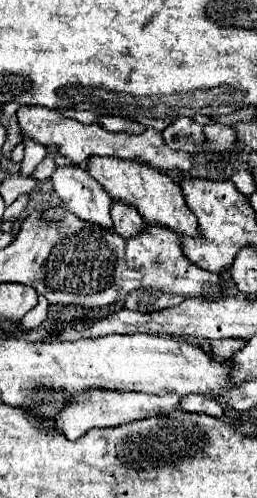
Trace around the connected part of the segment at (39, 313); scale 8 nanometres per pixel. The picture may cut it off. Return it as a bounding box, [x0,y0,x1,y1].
[21,295,49,331]

